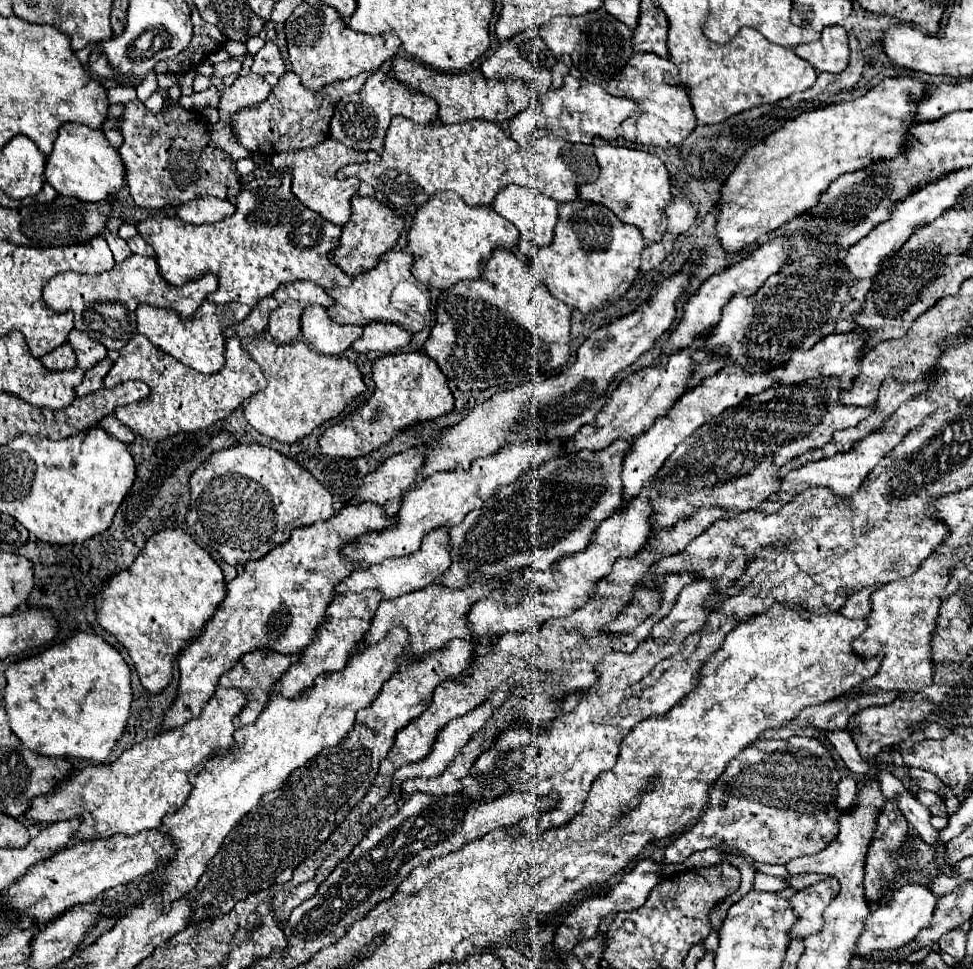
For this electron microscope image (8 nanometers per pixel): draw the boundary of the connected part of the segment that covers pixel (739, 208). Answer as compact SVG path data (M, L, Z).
M888 77L860 99L832 103L786 121L782 129L762 141L758 163L750 163L758 153L744 153L724 183L718 201L720 217L716 231L724 249L740 251L760 235L806 213L842 173L896 157L902 145L910 143L914 109L926 91L928 85L916 77Z

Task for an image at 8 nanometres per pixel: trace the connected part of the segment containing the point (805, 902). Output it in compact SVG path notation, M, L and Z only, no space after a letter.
M834 877L818 881L802 891L798 891L790 903L798 921L794 923L790 935L792 937L808 937L822 929L822 911L830 901L840 893L840 883Z

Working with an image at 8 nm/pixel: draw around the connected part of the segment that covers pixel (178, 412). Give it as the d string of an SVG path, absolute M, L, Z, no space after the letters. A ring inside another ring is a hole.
M136 335L120 349L118 361L106 375L104 387L114 387L128 379L140 379L150 387L150 395L134 405L122 405L116 409L116 417L130 427L134 433L160 441L168 439L180 431L198 431L214 425L218 419L228 417L242 401L250 399L254 393L266 389L266 379L256 361L242 349L238 337L226 341L226 365L216 375L202 375L192 367L178 363L144 335Z

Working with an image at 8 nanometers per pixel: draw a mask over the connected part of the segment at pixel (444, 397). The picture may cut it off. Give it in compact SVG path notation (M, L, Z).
M424 351L414 353L396 353L374 359L372 363L374 393L372 397L354 409L344 421L328 427L320 437L322 453L330 457L364 457L374 449L386 445L402 429L412 427L420 421L430 421L440 415L446 415L454 409L452 393L448 389L446 377L440 371L438 363L428 357Z

